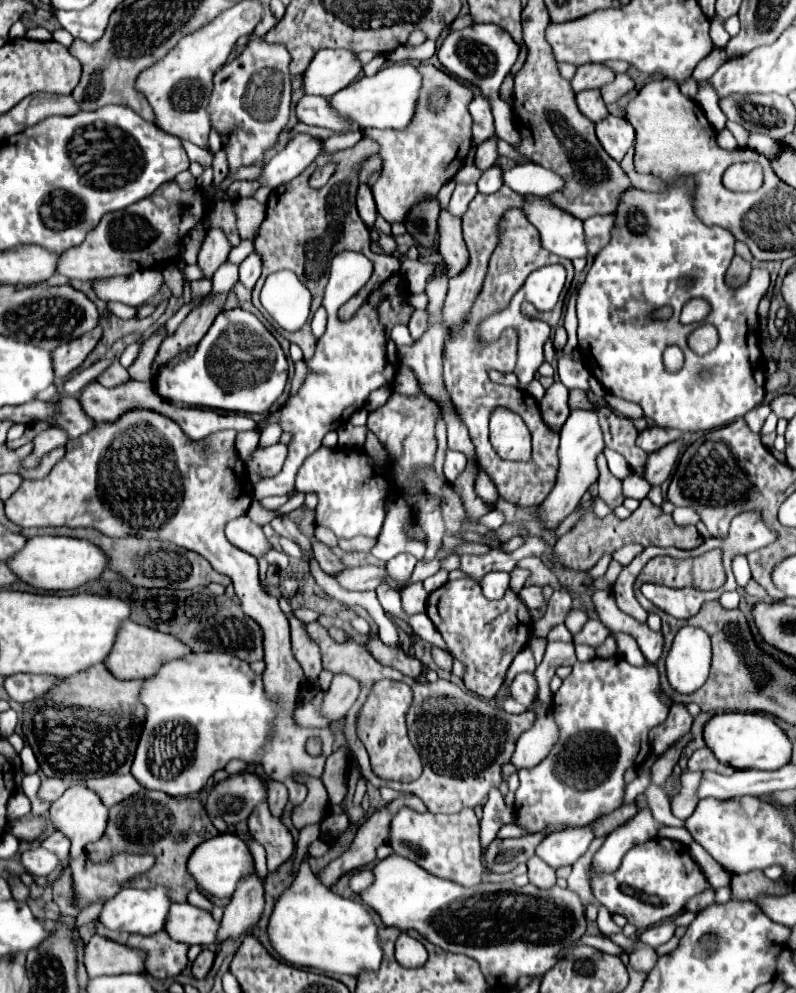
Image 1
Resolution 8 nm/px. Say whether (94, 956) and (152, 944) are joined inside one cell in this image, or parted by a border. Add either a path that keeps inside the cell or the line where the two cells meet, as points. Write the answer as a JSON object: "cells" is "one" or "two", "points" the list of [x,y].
{"cells":"two","points":[[95,933],[105,936],[110,940],[127,944],[132,948],[141,948],[145,951],[148,955],[146,974]]}

